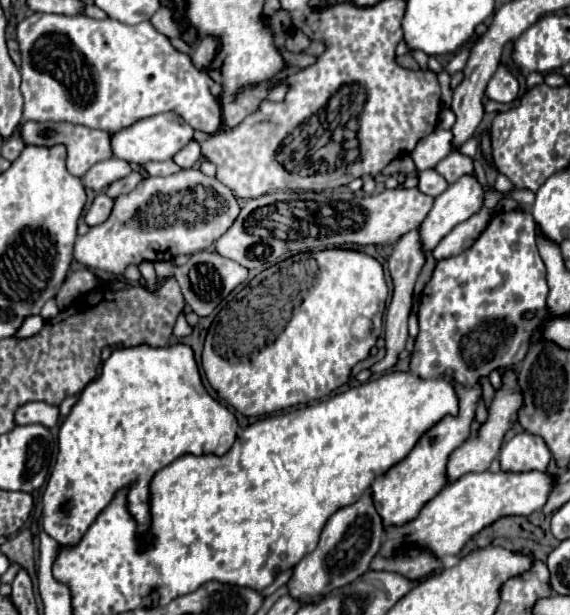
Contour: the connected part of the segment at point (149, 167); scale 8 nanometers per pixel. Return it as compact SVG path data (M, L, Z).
M169 159L169 161L149 161L143 165L147 175L171 175L177 173L179 167Z

